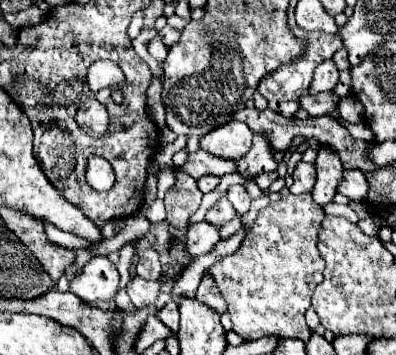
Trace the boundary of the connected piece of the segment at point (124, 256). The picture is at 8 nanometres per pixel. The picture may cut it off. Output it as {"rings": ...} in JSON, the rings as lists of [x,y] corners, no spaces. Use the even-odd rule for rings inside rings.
{"rings":[[[136,241],[132,243],[127,243],[119,251],[120,259],[116,264],[120,275],[120,285],[119,288],[125,288],[130,280],[129,266],[132,261],[132,257],[136,254]]]}

